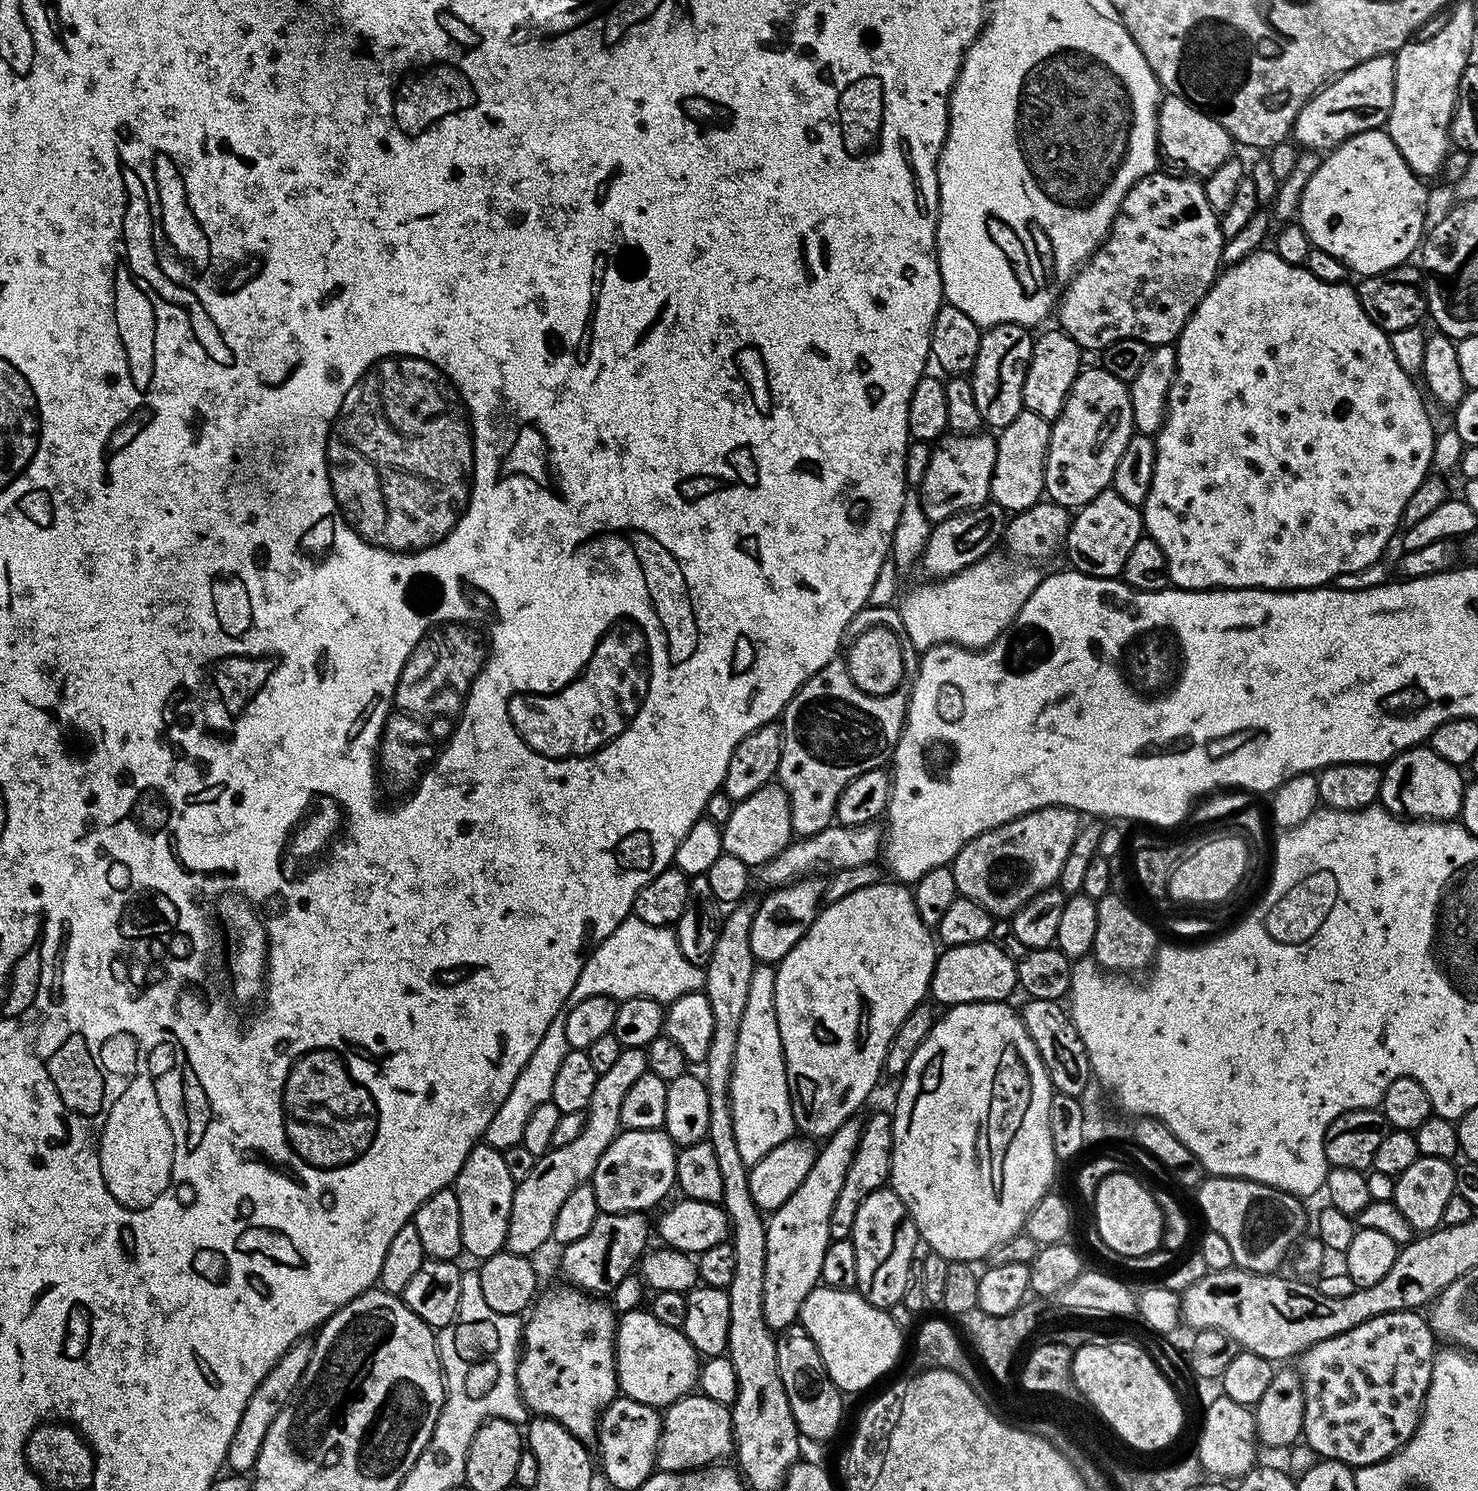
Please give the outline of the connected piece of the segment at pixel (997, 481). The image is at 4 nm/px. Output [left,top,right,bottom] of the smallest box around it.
[991,410,1052,513]

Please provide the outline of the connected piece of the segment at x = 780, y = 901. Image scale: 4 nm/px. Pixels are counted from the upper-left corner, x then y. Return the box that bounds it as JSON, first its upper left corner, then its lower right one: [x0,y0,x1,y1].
[750,878,824,965]

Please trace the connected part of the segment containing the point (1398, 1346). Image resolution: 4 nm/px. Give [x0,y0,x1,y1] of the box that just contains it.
[1298,1311,1438,1470]

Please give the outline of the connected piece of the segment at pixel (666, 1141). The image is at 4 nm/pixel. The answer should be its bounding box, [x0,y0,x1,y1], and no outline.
[590,1128,677,1214]

